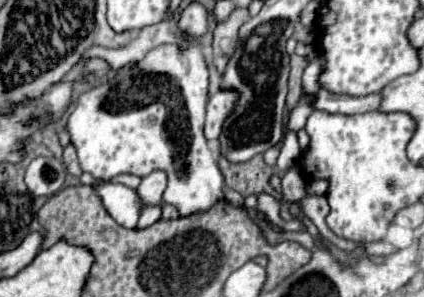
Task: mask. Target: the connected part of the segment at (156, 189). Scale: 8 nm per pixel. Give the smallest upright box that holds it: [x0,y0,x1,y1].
[137,170,167,206]

